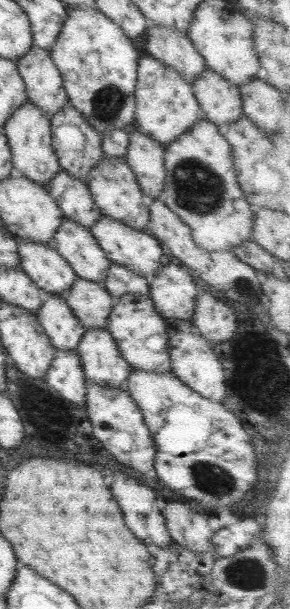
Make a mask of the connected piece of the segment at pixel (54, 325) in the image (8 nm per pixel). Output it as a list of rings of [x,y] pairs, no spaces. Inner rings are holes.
[[[44,294],[41,307],[35,313],[38,322],[56,350],[75,350],[86,327],[73,315],[61,294]]]

